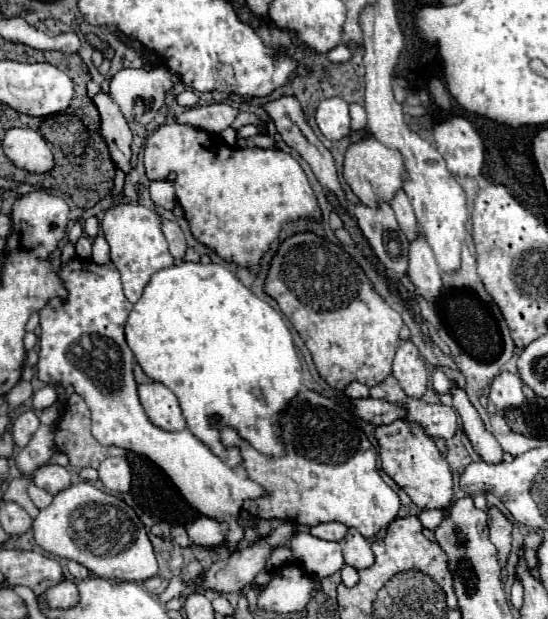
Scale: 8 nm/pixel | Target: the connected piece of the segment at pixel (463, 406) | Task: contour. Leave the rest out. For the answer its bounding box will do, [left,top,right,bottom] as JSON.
[451,386,503,464]

